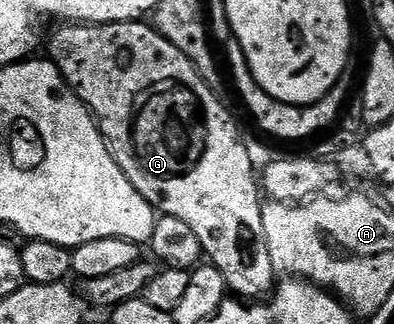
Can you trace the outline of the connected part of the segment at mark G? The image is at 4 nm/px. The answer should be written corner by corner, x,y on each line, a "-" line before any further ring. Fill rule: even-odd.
145,21
131,23
67,23
58,26
58,31
49,39
48,58
57,66
61,76
69,82
69,87
84,101
93,118
97,120
97,128
101,131
101,136
105,139
109,151
113,154
113,159
119,165
119,169
123,169
127,181
131,181
131,185
135,185
135,189
139,194
161,215
179,217
179,221
184,221
194,231
195,237
199,237
199,245
204,258
212,266
217,267
219,273
223,273
230,292
234,296
245,301
260,300
274,290
275,272
271,265
271,253
267,250
267,233
263,233
263,213
261,212
263,191
259,186
258,172
257,175
253,172
253,159
249,156
244,141
241,140
241,131
237,128
232,113
221,104
223,102
222,96
216,95
209,88
203,81
201,74
195,69
195,65
191,65
191,61
187,61
187,57
183,57
183,53
179,53
179,49
175,49
175,45
171,45
171,41
167,41
167,37
163,37
158,33
156,26
146,23

